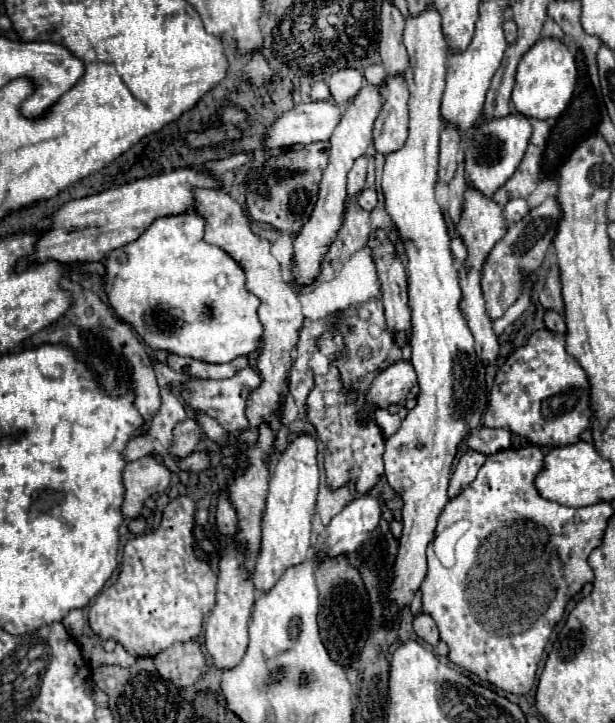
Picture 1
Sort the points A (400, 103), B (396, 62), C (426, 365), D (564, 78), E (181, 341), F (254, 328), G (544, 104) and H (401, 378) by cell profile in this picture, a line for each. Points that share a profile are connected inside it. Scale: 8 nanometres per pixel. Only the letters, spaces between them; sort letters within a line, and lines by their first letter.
A
B
C
D G
E F
H

